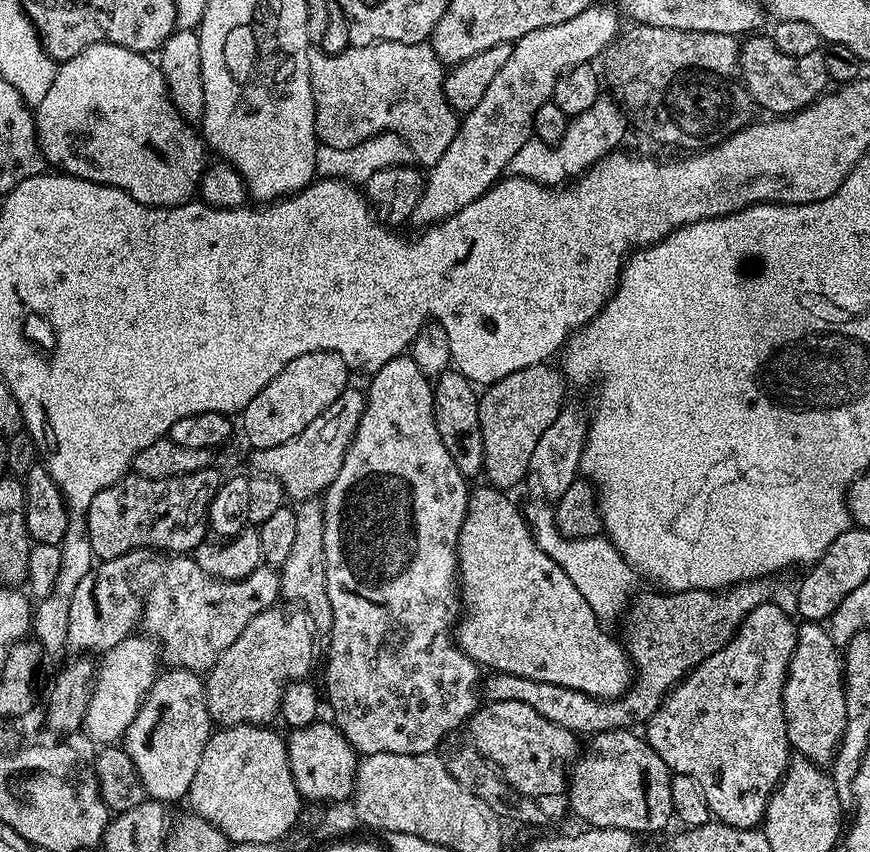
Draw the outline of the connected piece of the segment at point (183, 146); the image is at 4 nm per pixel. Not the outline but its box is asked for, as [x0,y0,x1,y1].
[35,44,206,208]

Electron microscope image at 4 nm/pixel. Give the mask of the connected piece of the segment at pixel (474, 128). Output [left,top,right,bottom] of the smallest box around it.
[411,4,619,224]

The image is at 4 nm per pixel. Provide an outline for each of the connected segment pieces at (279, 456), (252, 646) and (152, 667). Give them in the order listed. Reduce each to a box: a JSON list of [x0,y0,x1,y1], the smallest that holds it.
[[262,386,366,502],[204,606,314,725],[82,634,158,746]]

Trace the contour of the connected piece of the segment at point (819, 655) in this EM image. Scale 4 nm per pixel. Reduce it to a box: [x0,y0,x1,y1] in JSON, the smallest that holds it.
[782,622,846,766]

